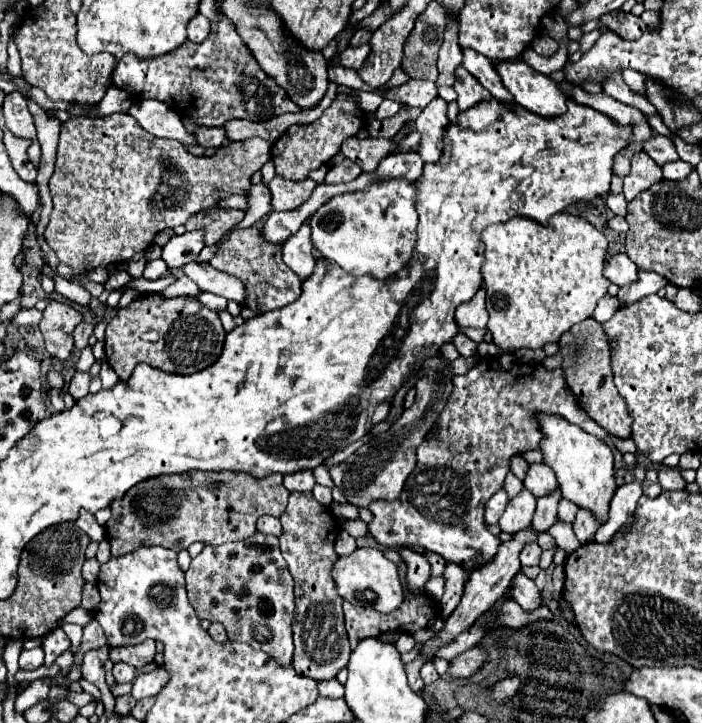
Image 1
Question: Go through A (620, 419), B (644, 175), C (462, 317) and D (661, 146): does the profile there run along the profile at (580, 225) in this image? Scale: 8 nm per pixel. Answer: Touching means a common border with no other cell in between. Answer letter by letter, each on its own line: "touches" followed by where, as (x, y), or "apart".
A: touches (571, 327)
B: apart
C: touches (485, 303)
D: apart

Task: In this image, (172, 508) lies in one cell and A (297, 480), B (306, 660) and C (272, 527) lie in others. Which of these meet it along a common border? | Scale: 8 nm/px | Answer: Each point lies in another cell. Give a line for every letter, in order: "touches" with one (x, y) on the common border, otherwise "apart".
A: touches (284, 485)
B: touches (286, 505)
C: touches (263, 515)

